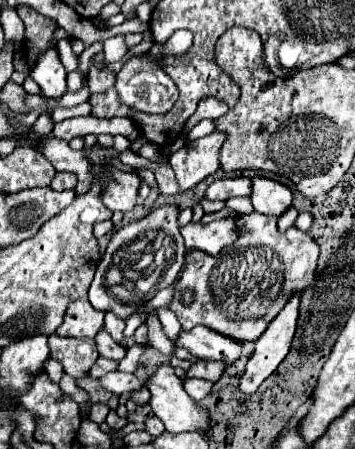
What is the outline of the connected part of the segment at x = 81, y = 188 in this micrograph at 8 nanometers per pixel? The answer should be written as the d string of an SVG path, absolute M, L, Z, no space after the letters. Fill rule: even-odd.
M46 137L40 151L56 167L56 171L70 171L78 177L78 185L74 189L76 193L88 191L88 187L92 185L92 165L82 155L82 151L72 151L66 141L60 141L56 137Z

